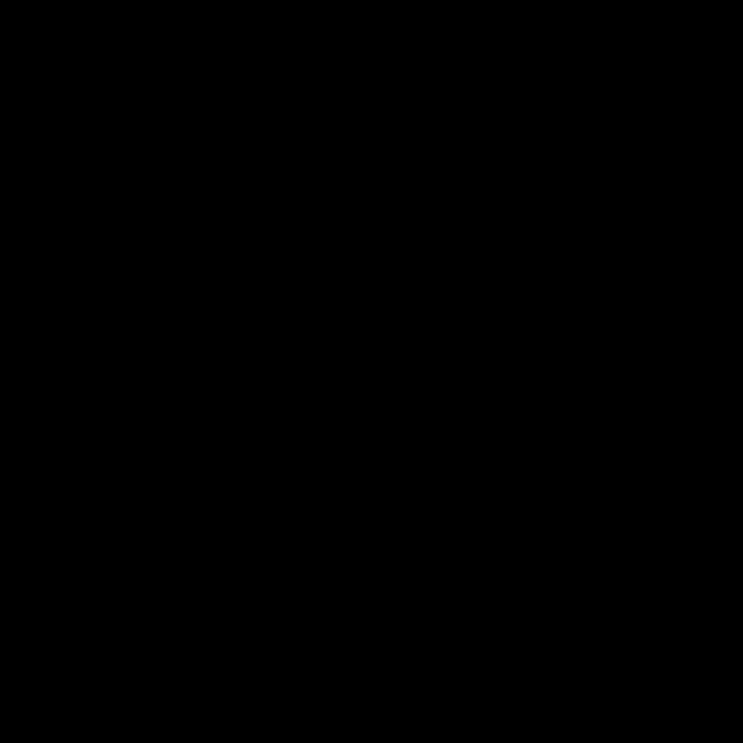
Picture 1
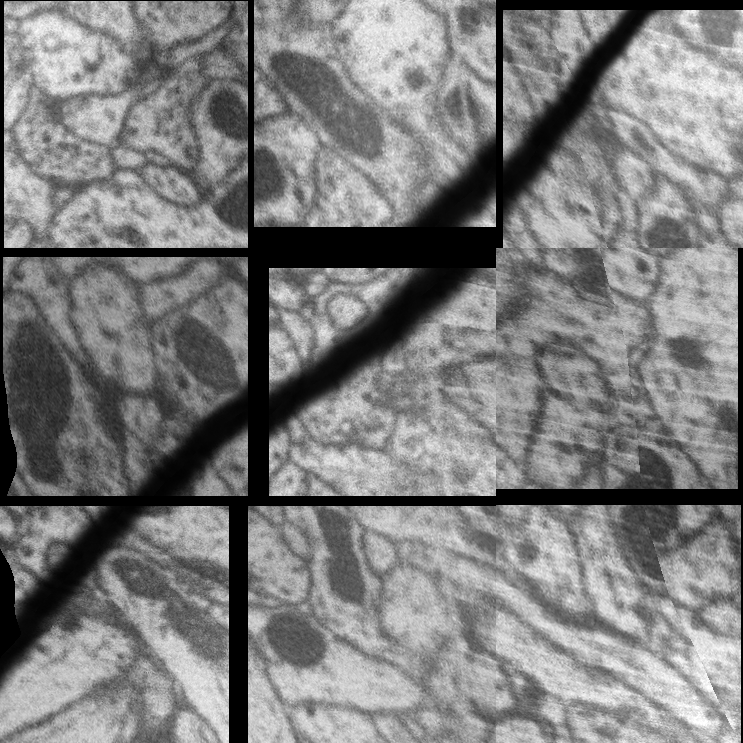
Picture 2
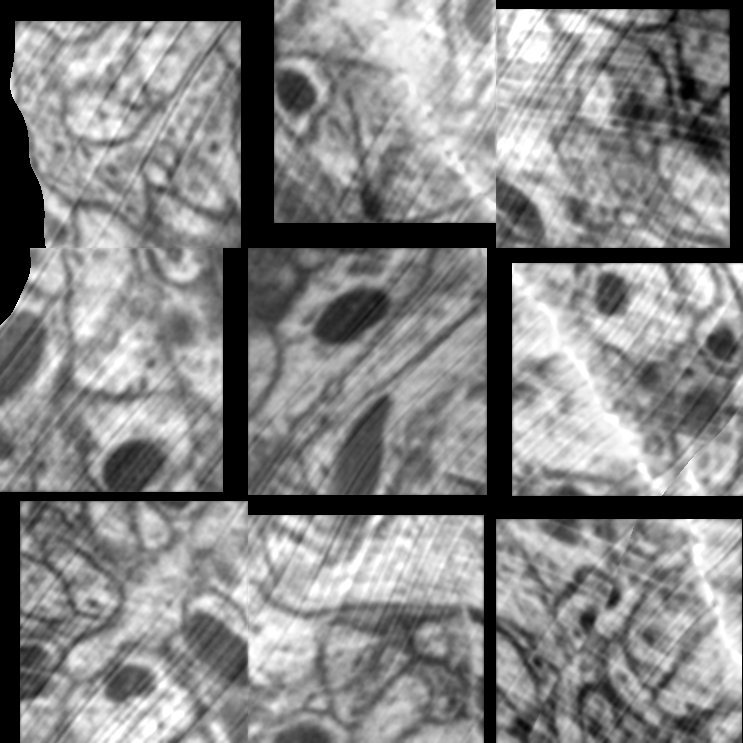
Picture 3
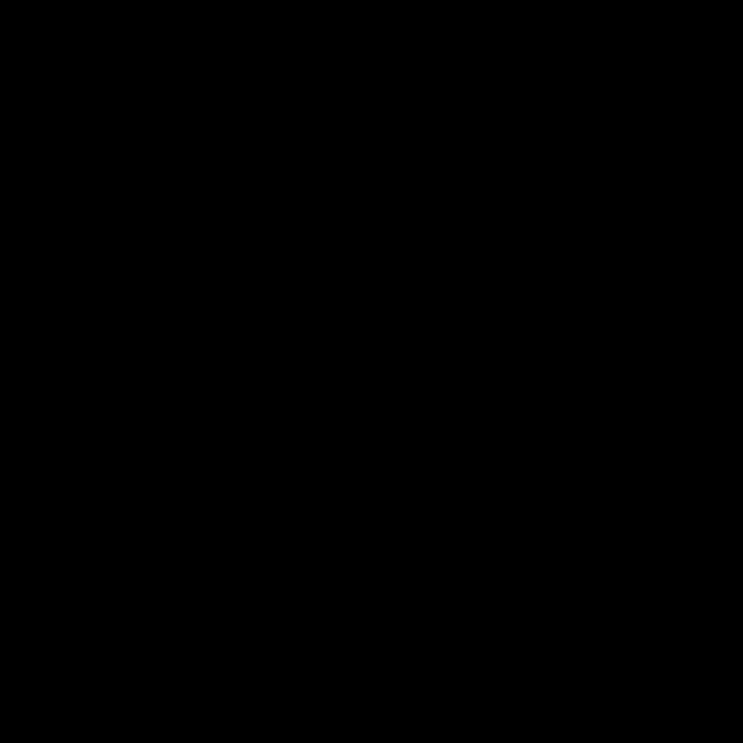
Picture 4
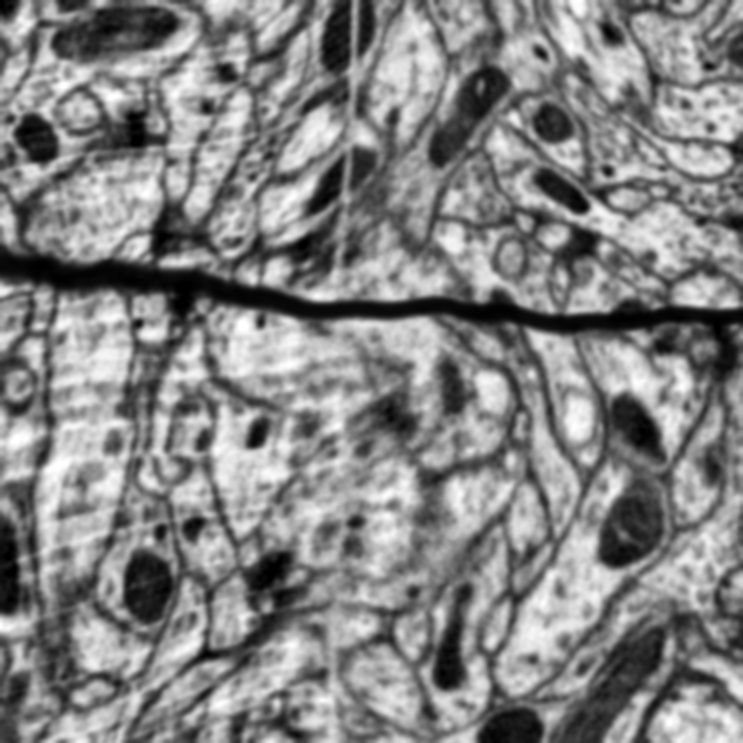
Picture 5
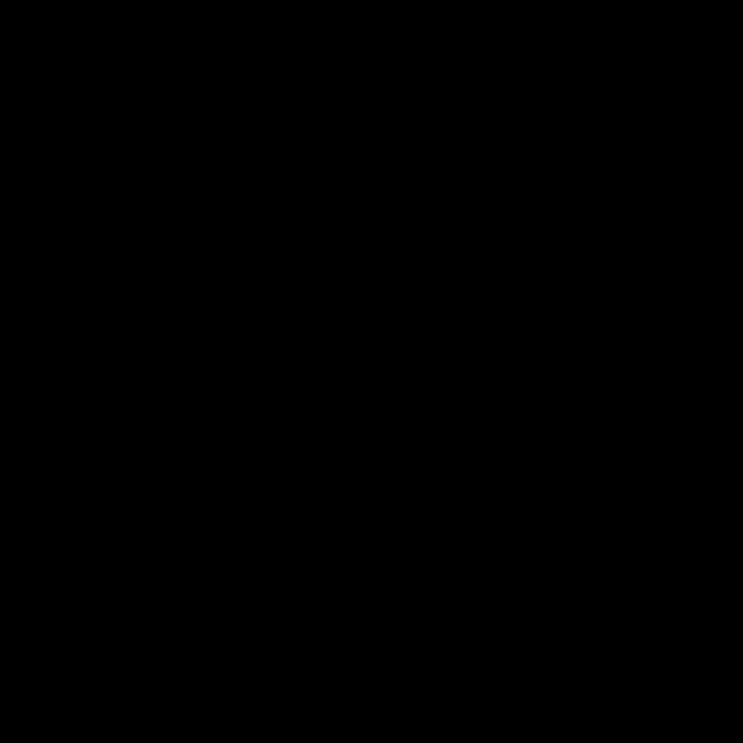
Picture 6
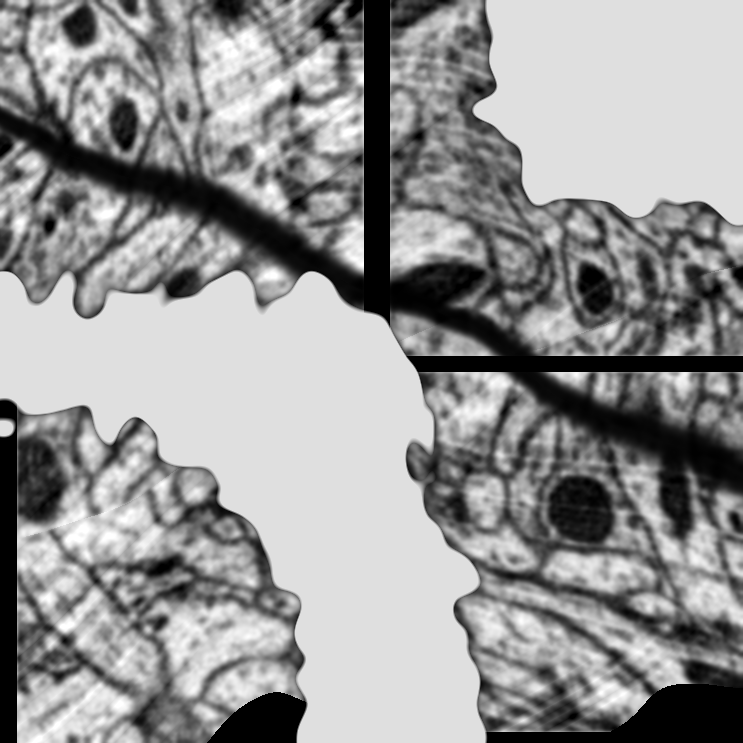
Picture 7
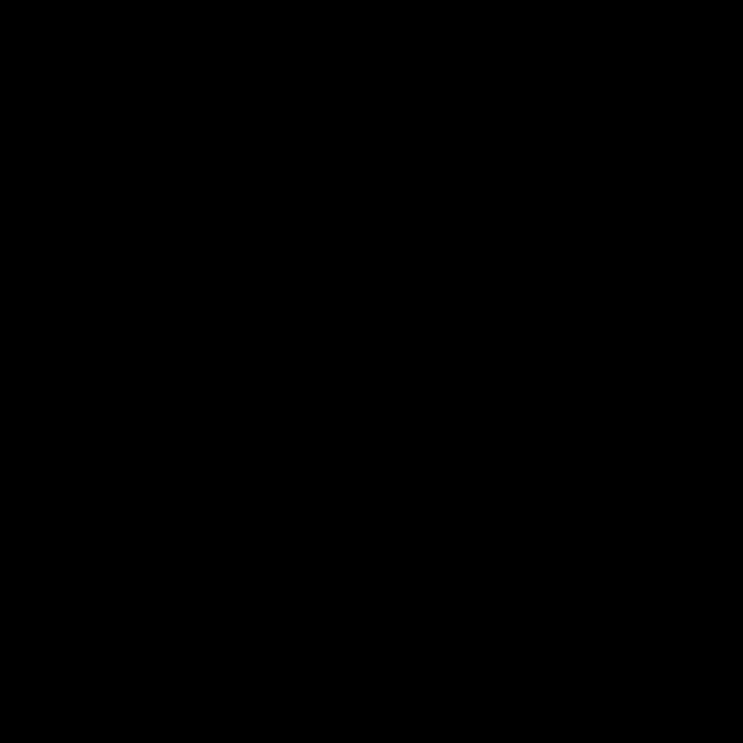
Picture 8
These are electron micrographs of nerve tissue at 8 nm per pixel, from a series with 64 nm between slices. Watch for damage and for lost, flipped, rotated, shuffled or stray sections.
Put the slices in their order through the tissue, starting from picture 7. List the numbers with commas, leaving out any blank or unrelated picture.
7, 2, 5, 3

